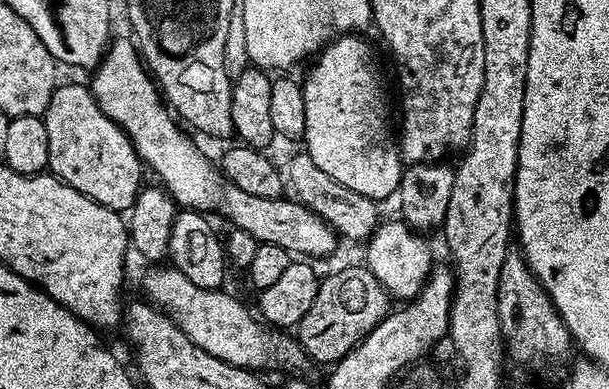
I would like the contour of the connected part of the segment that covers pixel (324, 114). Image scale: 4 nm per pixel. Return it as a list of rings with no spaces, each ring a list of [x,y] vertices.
[[[355,34],[340,35],[318,53],[315,64],[302,81],[305,96],[306,132],[303,144],[305,152],[310,155],[313,164],[321,168],[337,184],[361,192],[361,196],[382,200],[396,193],[399,181],[403,178],[405,163],[399,156],[399,147],[393,131],[389,126],[389,110],[383,92],[383,84],[377,70],[377,62],[372,57],[370,46]]]

